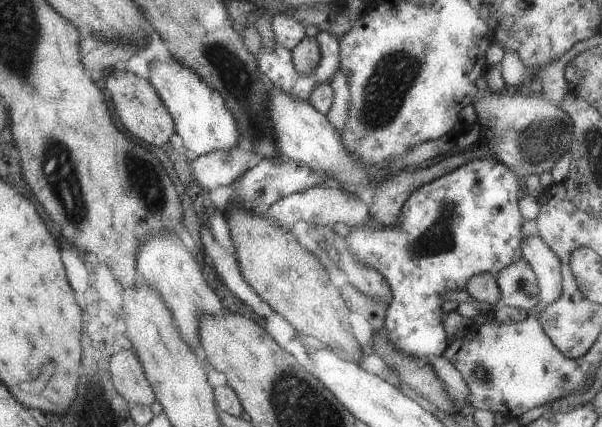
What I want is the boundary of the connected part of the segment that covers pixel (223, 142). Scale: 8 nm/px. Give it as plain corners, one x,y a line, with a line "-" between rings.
159,58
150,63
150,71
150,83
170,111
177,135
182,138
190,156
206,156
216,151
230,152
240,145
241,132
223,98
192,69
186,68
174,58
172,63

